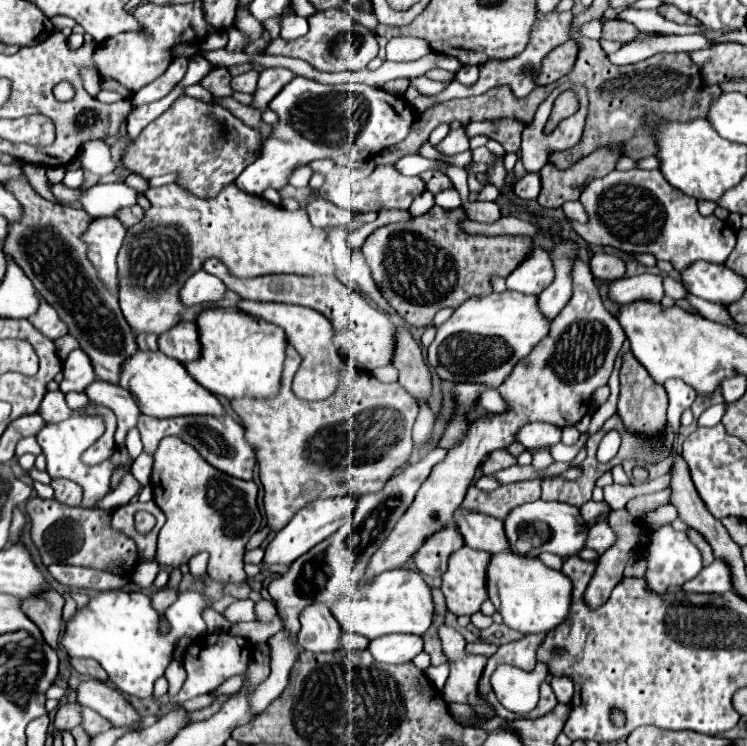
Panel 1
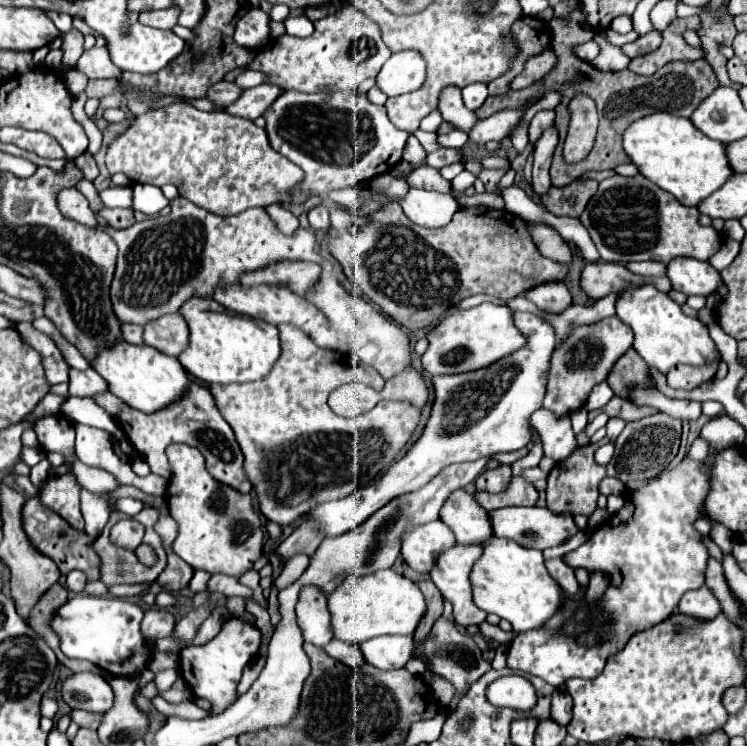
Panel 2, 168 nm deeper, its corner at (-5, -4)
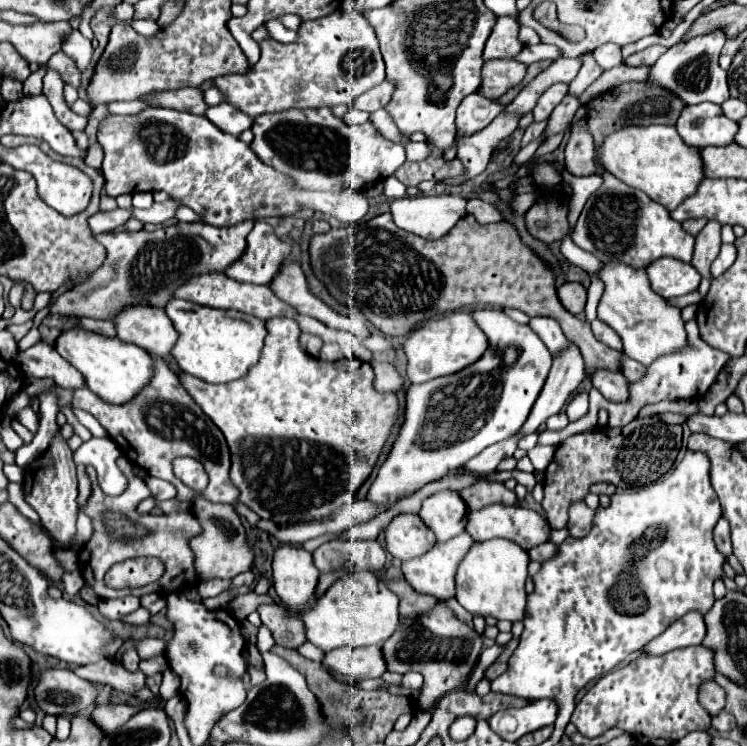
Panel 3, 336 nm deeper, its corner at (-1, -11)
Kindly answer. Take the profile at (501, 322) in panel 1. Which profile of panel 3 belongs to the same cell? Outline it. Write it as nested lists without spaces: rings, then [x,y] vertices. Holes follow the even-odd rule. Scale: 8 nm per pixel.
[[[463,308],[430,318],[419,328],[415,328],[403,344],[403,352],[407,356],[407,378],[411,384],[421,384],[439,376],[455,374],[465,366],[473,364],[475,360],[479,360],[485,348],[487,348],[487,338],[473,322],[468,309]]]

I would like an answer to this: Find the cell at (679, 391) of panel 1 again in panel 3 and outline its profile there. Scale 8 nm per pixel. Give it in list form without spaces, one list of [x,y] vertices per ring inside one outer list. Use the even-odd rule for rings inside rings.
[[[695,320],[685,322],[685,332],[687,332],[689,344],[685,348],[681,348],[681,352],[673,352],[669,356],[659,356],[651,366],[647,366],[647,372],[637,382],[629,382],[629,400],[627,402],[609,402],[609,400],[605,400],[605,396],[601,396],[601,392],[591,388],[591,392],[589,392],[591,408],[589,408],[587,416],[579,418],[577,422],[567,424],[567,428],[563,428],[559,432],[543,430],[539,434],[539,444],[561,444],[565,438],[569,438],[573,434],[595,428],[599,408],[605,408],[609,412],[609,420],[613,422],[613,426],[619,428],[619,426],[627,426],[631,420],[635,420],[643,406],[649,406],[649,404],[655,404],[661,400],[699,400],[713,386],[713,382],[717,380],[719,372],[727,366],[731,356],[727,352],[721,352],[721,350],[705,344],[699,336],[699,328],[697,328]]]

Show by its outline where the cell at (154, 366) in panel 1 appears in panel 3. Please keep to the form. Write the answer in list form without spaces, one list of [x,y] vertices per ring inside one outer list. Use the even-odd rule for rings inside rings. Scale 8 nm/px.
[[[77,328],[77,332],[61,332],[55,340],[55,350],[69,360],[83,376],[85,386],[111,404],[125,404],[135,398],[153,376],[153,358],[147,350],[127,344],[119,338],[97,336],[95,332]]]

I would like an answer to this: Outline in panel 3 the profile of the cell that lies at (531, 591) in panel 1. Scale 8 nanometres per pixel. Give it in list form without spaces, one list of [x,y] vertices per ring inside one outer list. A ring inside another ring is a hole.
[[[511,540],[473,542],[473,548],[461,560],[455,576],[457,602],[479,616],[495,616],[497,620],[523,620],[525,618],[525,578],[529,556],[521,546]]]

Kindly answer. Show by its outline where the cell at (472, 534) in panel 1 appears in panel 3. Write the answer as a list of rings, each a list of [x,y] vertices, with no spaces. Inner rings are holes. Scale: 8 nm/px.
[[[441,490],[423,500],[419,516],[435,532],[435,538],[443,542],[465,532],[467,506],[457,492]]]

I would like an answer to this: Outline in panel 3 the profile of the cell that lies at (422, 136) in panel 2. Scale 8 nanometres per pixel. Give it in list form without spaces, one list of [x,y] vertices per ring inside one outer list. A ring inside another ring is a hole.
[[[379,109],[371,113],[369,121],[381,132],[385,138],[404,146],[407,144],[407,142],[409,142],[407,136],[398,132],[397,126],[385,109]]]

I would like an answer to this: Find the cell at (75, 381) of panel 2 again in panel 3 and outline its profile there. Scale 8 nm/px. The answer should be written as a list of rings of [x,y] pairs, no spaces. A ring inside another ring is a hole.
[[[43,340],[31,346],[29,350],[21,352],[15,362],[25,376],[53,378],[59,386],[71,388],[71,390],[85,386],[83,376],[61,354],[57,354],[51,344]]]

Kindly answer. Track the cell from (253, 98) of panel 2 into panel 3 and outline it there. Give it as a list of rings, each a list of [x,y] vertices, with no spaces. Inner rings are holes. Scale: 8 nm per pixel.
[[[231,104],[211,106],[205,112],[205,118],[211,124],[217,124],[217,128],[221,128],[223,132],[229,132],[233,136],[239,136],[243,130],[249,130],[251,124],[253,124],[253,118],[249,118],[247,114],[243,114],[241,110],[237,110]]]

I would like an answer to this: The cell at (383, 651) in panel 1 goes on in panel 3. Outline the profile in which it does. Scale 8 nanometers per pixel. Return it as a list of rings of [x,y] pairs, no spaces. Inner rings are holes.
[[[381,646],[365,648],[337,648],[325,652],[321,666],[327,668],[335,678],[349,684],[357,684],[365,678],[379,678],[387,666],[381,656]]]

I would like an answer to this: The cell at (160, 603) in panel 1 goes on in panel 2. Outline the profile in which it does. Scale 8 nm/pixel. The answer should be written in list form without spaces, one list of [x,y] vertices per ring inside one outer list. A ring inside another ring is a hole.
[[[151,607],[149,611],[151,617],[143,617],[141,621],[141,631],[145,633],[145,637],[149,637],[151,641],[159,639],[159,637],[169,637],[175,625],[175,617],[159,607]]]

